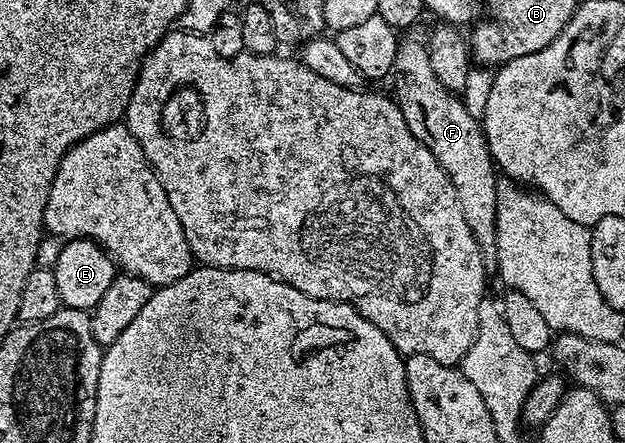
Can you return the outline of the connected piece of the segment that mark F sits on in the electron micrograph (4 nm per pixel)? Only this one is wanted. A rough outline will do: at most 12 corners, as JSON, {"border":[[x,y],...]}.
{"border":[[399,40],[394,98],[450,177],[485,268],[497,266],[496,181],[481,120]]}

